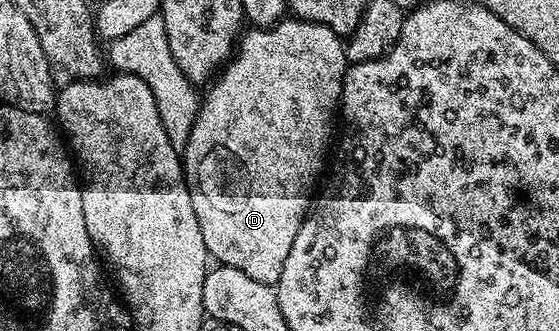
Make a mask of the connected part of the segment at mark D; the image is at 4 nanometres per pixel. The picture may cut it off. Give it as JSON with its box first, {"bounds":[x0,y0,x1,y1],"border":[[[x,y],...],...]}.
{"bounds":[184,18,348,286],"border":[[[283,18],[271,28],[255,28],[241,33],[236,45],[236,51],[228,63],[213,77],[212,83],[205,89],[198,105],[198,117],[188,134],[184,149],[184,175],[190,185],[192,210],[196,212],[196,222],[199,223],[200,234],[204,246],[211,257],[214,256],[219,265],[235,268],[248,278],[256,278],[256,282],[264,282],[271,286],[277,285],[280,270],[284,270],[284,258],[288,258],[288,250],[292,250],[292,242],[300,230],[306,213],[311,207],[311,197],[306,197],[310,191],[315,191],[314,183],[323,175],[322,163],[326,160],[326,147],[330,144],[330,123],[336,120],[336,109],[342,99],[342,78],[346,75],[348,61],[343,37],[337,36],[331,28],[317,24],[311,20]]]}

